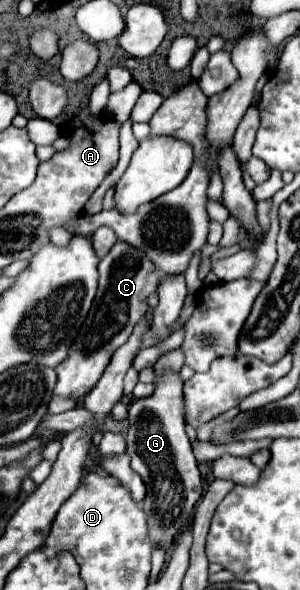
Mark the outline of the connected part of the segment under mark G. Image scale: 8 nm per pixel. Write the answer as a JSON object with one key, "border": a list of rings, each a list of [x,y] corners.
{"border":[[[165,371],[157,381],[153,395],[131,403],[129,431],[125,435],[131,467],[143,477],[147,485],[147,497],[143,501],[143,509],[147,513],[151,541],[153,545],[163,545],[163,547],[169,541],[173,541],[181,529],[185,529],[203,489],[197,461],[191,453],[191,443],[185,433],[181,389],[183,389],[183,381],[179,373]]]}

